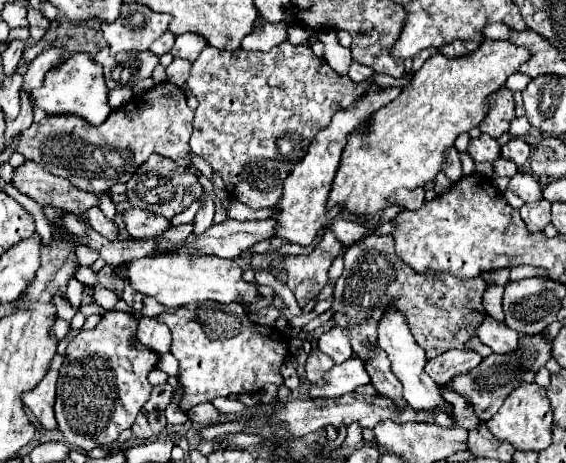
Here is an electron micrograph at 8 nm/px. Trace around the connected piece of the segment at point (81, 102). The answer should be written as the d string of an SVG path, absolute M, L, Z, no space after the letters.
M73 53L61 65L49 69L43 85L33 91L35 105L41 107L47 115L57 115L57 113L79 115L91 125L101 125L109 117L111 107L109 107L107 95L109 95L109 89L103 81L101 65L97 65L89 53Z

